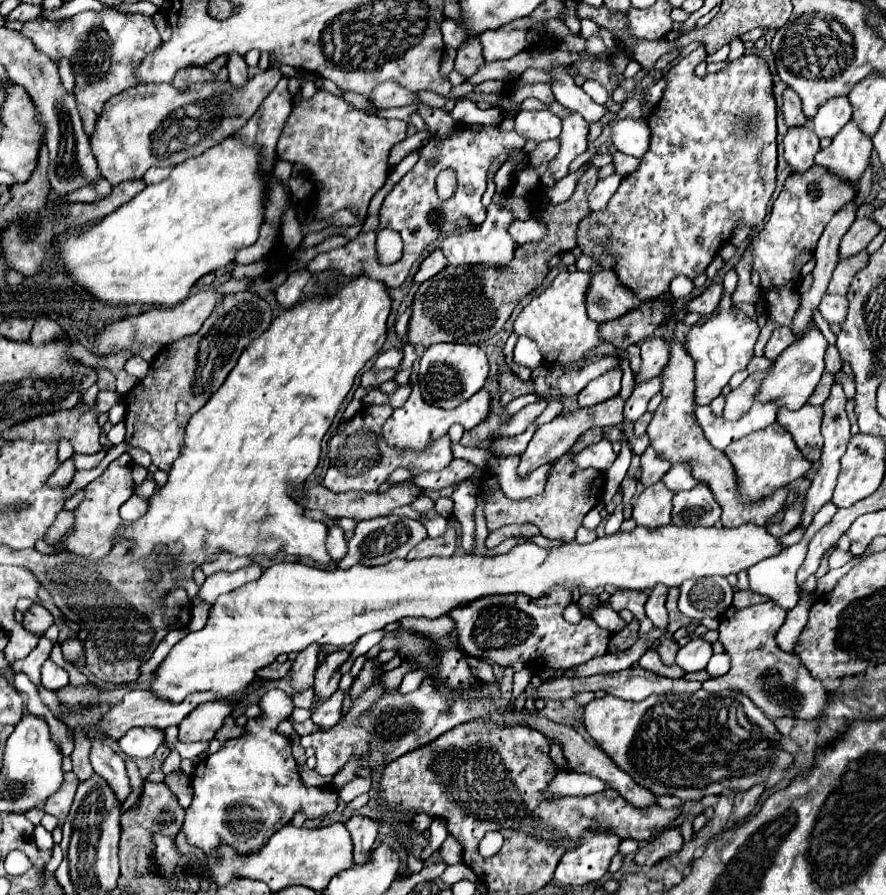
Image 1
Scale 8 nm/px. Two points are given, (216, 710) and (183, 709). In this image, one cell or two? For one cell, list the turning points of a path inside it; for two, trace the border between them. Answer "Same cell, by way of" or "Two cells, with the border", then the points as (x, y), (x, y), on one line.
Two cells, with the border (178, 726), (197, 705), (216, 700)

